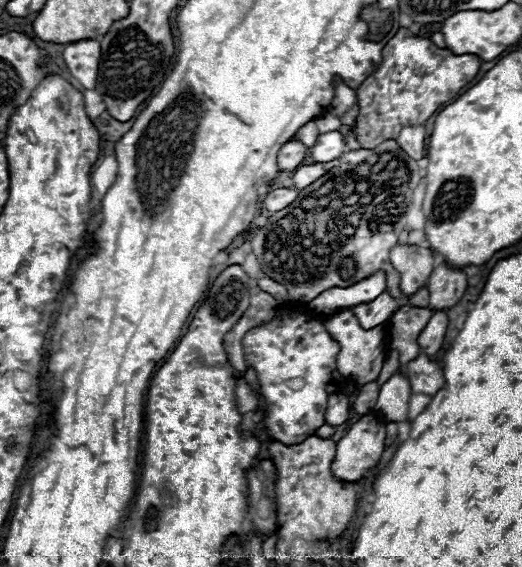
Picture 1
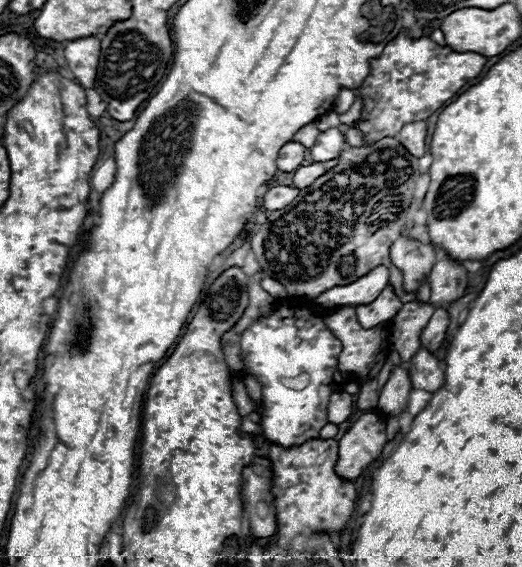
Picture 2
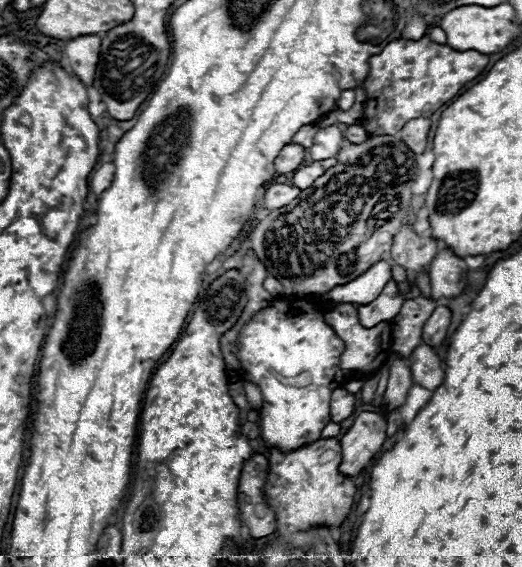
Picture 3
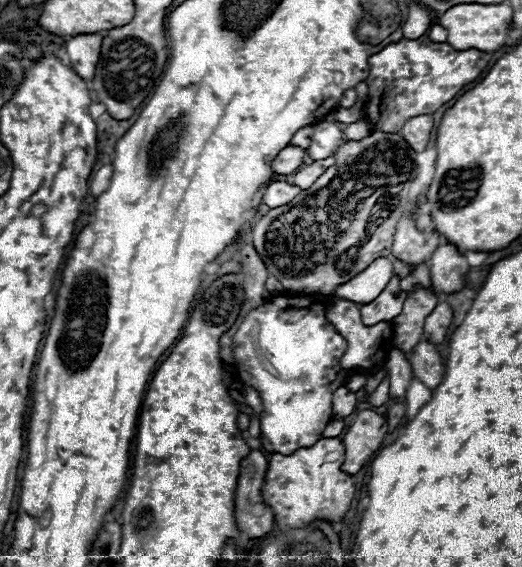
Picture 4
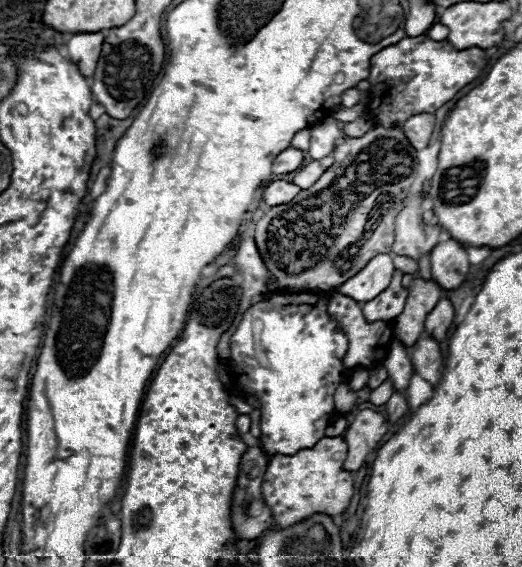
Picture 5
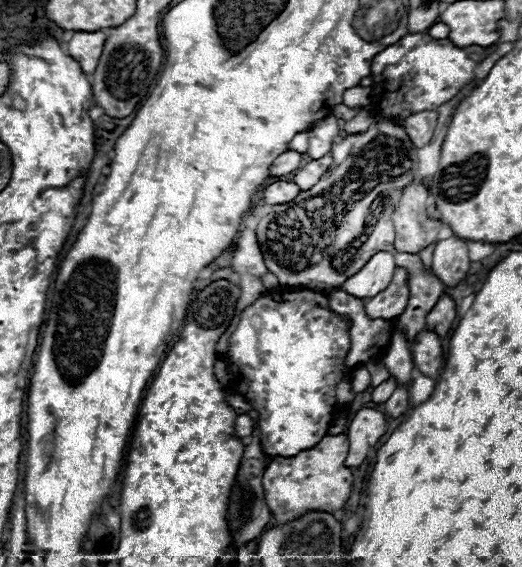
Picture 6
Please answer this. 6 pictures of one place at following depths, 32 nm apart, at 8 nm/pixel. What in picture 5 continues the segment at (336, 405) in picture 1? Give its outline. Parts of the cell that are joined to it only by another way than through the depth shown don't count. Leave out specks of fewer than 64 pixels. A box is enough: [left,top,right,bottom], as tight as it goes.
[334,384,356,416]

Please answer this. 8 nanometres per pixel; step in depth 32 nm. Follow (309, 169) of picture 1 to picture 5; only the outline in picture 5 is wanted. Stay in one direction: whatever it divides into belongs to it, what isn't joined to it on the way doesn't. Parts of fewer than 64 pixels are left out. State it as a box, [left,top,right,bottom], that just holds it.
[292,156,334,190]

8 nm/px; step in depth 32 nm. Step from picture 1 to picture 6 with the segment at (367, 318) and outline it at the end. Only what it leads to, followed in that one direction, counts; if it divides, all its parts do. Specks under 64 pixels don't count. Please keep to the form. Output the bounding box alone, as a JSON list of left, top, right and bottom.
[364,268,410,320]

